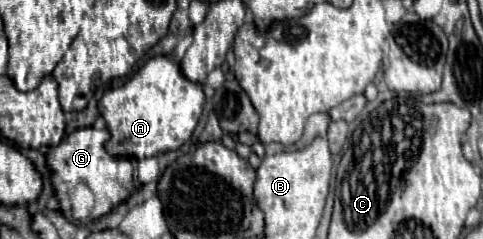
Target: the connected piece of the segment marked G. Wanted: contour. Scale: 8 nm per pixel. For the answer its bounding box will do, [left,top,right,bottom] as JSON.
[47,128,141,220]

